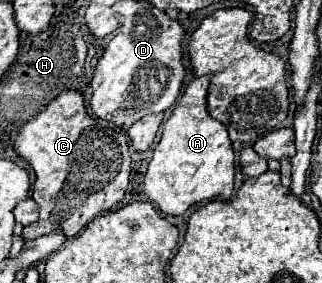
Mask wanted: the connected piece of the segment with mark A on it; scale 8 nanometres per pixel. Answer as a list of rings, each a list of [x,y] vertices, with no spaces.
[[[209,76],[195,78],[187,84],[173,114],[163,124],[163,136],[153,150],[153,158],[145,172],[143,192],[157,204],[163,214],[181,216],[193,204],[203,200],[229,200],[233,194],[235,154],[223,124],[213,120],[205,106]]]

